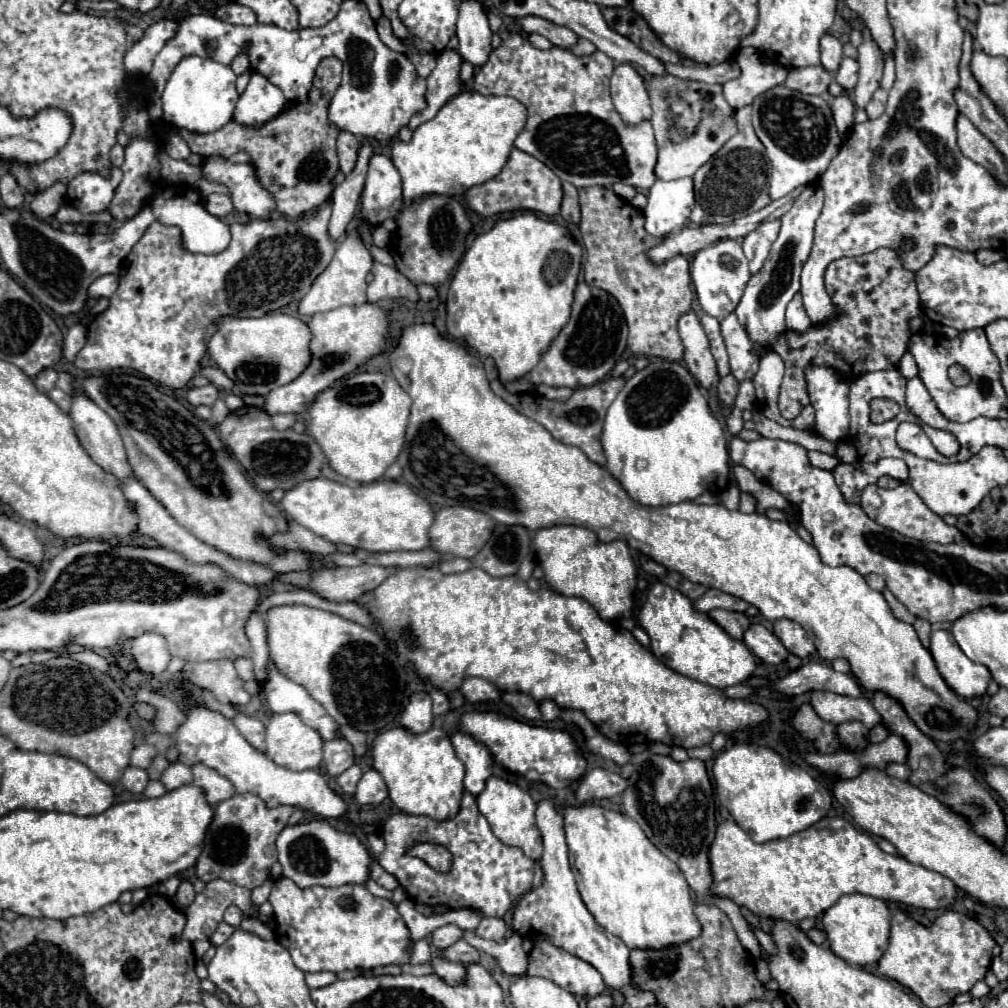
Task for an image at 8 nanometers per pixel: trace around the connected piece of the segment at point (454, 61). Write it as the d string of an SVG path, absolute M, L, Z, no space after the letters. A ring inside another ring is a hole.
M442 50L438 54L438 60L436 60L436 68L434 72L428 76L428 92L426 92L426 102L428 106L414 114L408 128L410 130L416 130L420 124L428 122L430 118L434 118L456 94L460 94L460 90L464 88L464 82L460 80L460 66L462 66L462 56L458 54L458 50Z

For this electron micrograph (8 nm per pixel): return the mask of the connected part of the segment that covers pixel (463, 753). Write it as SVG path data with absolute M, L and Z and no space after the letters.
M454 732L452 734L452 744L454 744L456 756L466 766L464 788L468 792L472 792L474 796L478 796L484 790L484 784L492 774L490 752L482 742L478 742L476 738L472 738L464 732Z

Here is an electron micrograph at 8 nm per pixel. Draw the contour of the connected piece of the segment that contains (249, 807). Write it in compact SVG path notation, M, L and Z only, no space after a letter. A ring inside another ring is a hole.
M236 794L220 802L206 832L204 850L196 862L196 876L202 882L222 878L250 890L260 886L270 876L270 868L276 862L276 836L284 830L292 812L292 806L268 808L256 794Z

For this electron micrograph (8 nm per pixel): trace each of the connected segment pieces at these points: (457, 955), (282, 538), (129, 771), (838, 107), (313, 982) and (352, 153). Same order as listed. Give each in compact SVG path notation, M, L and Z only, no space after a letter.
M458 940L456 944L452 944L448 950L442 952L442 956L444 956L446 960L450 960L450 962L460 962L460 964L464 964L464 966L476 964L476 962L480 960L480 952L474 950L474 948L472 948L468 942L464 942L464 940Z
M288 520L288 530L286 532L278 532L272 534L270 538L266 538L270 544L274 544L276 548L288 548L288 550L306 550L306 552L316 552L316 554L332 554L336 552L336 546L320 536L316 536L314 532L306 530L304 526L300 526L294 520Z
M128 766L120 782L122 782L122 786L124 786L128 792L132 792L132 794L140 794L140 792L144 792L148 780L150 780L150 778L148 778L146 770L142 770L142 768L134 768L134 766Z
M842 94L838 98L834 98L832 102L832 114L834 114L834 120L836 120L836 126L838 126L838 134L842 138L848 136L852 124L854 124L854 102L850 100L848 94Z
M316 972L316 974L306 974L306 984L310 988L322 988L322 986L328 986L336 980L336 974L334 972Z
M340 132L340 136L338 136L338 158L340 158L342 174L352 172L352 168L356 164L358 148L360 148L360 140L354 134Z

